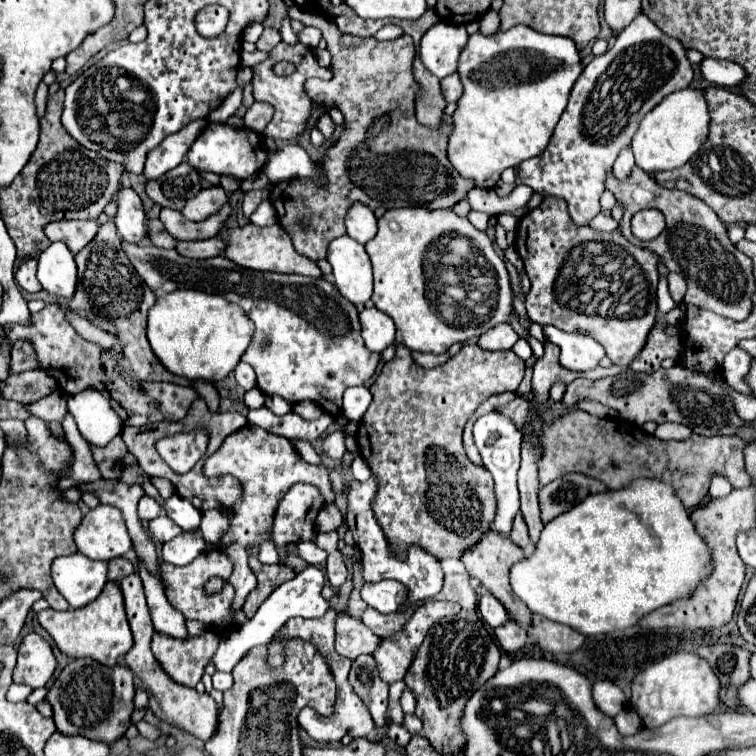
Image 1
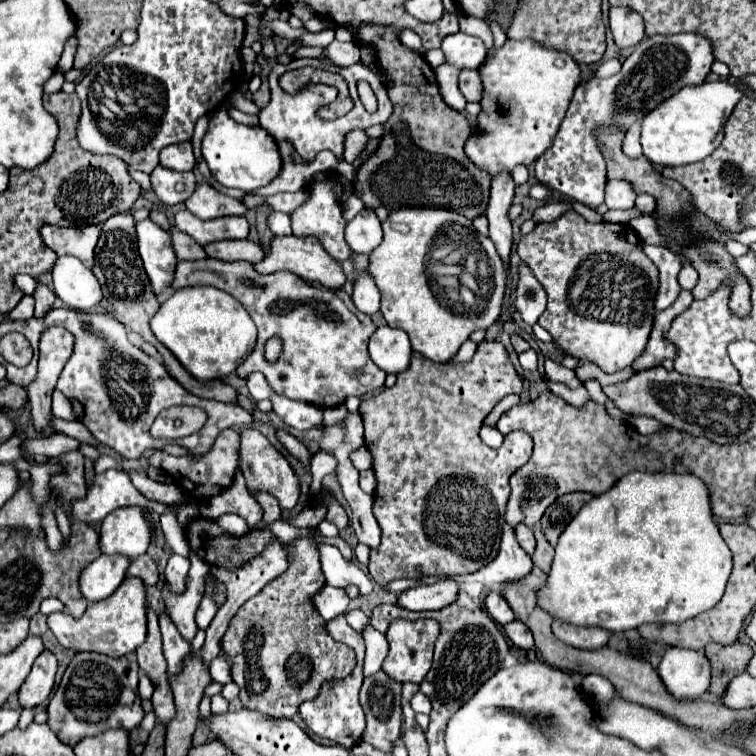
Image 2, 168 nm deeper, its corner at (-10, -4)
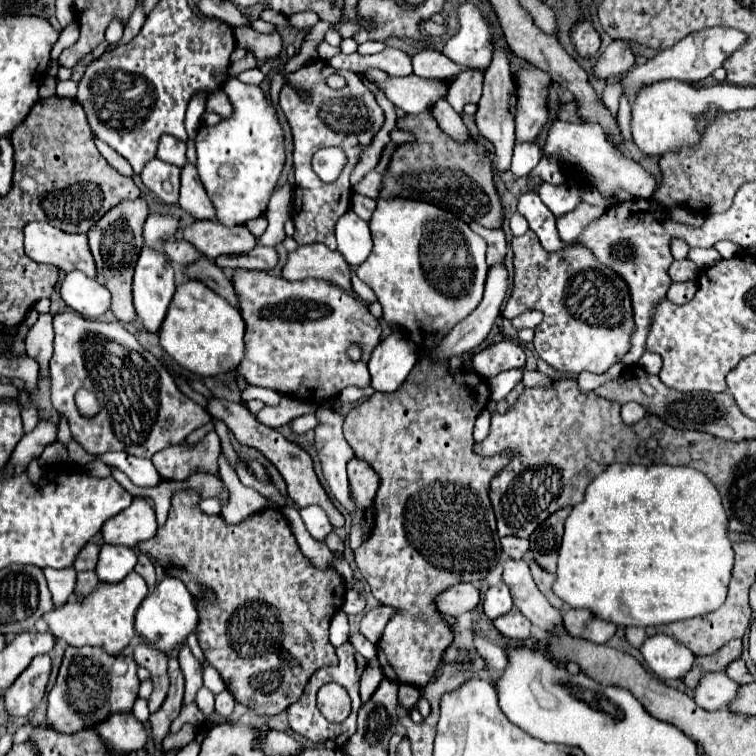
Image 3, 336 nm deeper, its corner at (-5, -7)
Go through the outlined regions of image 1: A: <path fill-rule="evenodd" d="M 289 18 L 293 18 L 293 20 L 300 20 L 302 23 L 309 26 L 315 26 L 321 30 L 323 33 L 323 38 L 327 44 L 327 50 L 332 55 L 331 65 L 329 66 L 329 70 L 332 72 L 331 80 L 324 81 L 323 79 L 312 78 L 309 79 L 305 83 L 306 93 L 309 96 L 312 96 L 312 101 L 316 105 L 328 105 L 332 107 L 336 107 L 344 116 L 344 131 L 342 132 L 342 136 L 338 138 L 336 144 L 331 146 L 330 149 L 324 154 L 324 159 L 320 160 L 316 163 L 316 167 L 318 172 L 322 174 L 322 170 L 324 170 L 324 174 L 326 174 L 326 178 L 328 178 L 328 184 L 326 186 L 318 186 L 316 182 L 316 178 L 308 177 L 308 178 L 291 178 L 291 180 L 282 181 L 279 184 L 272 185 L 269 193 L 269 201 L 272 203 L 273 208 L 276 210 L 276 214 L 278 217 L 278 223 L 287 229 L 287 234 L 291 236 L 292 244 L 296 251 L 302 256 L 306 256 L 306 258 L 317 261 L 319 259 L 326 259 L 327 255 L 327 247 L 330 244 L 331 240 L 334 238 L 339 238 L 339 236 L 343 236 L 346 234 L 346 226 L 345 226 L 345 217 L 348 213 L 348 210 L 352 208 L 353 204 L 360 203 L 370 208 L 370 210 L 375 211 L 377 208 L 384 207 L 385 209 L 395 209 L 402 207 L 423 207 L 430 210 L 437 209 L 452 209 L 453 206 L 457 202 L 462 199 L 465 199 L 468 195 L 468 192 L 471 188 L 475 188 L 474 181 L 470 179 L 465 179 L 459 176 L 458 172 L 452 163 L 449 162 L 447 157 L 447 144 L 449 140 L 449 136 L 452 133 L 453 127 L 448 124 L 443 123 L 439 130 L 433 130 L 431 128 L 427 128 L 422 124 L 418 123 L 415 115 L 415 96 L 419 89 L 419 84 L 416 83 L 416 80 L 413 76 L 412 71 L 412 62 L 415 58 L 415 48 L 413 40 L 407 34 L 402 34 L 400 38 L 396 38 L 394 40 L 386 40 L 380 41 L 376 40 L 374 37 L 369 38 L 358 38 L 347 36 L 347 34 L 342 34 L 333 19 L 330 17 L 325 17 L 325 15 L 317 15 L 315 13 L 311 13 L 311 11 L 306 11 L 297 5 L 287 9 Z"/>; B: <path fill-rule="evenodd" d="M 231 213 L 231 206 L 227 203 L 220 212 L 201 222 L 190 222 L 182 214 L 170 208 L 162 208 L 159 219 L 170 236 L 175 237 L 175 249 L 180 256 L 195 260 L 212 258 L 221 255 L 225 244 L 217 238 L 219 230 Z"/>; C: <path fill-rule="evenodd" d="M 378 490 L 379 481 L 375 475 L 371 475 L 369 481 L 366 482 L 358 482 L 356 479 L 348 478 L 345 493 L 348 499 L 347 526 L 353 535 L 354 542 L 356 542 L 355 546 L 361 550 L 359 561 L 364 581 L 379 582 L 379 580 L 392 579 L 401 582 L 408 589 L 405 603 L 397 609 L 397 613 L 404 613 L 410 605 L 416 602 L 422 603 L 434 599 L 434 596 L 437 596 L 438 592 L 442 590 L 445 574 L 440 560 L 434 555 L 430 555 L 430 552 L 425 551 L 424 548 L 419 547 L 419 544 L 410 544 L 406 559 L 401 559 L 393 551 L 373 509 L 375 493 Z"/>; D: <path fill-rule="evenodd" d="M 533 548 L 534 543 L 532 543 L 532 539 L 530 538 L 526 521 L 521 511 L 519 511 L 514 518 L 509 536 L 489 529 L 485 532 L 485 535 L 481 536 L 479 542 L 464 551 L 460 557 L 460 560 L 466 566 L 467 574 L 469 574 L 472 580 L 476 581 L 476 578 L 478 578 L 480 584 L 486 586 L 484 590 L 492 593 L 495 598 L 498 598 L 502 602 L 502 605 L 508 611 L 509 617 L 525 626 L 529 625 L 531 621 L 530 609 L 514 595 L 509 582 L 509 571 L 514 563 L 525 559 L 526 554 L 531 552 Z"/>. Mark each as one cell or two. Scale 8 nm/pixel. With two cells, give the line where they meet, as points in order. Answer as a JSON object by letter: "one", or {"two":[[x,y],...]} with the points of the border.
{"A":"one","B":{"two":[[216,237],[196,240],[177,241]]},"C":"one","D":{"two":[[509,536],[510,540],[527,552]]}}

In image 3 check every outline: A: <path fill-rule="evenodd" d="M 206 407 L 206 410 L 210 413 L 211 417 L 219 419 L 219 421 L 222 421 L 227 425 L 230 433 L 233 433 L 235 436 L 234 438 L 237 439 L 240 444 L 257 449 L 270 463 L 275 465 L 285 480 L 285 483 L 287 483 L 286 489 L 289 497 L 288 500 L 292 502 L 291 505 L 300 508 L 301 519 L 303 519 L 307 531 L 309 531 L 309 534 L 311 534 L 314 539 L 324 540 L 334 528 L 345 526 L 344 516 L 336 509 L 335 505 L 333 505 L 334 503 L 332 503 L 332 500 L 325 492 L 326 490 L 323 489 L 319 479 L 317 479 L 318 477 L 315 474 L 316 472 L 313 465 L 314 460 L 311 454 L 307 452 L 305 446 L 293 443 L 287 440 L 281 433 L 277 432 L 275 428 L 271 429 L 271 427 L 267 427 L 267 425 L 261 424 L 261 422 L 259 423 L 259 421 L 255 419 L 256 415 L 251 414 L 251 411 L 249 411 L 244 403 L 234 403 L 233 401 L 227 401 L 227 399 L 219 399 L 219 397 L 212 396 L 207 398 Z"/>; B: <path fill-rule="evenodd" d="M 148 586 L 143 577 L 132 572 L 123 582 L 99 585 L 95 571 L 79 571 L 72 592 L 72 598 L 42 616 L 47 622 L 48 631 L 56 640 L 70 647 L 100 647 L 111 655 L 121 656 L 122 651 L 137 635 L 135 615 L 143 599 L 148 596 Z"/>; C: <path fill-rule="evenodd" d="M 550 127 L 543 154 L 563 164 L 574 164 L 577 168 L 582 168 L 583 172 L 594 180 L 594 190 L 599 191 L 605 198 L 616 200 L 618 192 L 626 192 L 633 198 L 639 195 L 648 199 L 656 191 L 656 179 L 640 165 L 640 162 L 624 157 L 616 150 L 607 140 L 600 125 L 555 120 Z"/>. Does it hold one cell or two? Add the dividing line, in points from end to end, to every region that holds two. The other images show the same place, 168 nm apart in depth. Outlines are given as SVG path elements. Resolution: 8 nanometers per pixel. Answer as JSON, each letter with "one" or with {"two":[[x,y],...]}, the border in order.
{"A":{"two":[[300,509],[304,506],[316,504],[325,513],[333,528]]},"B":{"two":[[98,584],[83,602],[72,598]]},"C":"one"}

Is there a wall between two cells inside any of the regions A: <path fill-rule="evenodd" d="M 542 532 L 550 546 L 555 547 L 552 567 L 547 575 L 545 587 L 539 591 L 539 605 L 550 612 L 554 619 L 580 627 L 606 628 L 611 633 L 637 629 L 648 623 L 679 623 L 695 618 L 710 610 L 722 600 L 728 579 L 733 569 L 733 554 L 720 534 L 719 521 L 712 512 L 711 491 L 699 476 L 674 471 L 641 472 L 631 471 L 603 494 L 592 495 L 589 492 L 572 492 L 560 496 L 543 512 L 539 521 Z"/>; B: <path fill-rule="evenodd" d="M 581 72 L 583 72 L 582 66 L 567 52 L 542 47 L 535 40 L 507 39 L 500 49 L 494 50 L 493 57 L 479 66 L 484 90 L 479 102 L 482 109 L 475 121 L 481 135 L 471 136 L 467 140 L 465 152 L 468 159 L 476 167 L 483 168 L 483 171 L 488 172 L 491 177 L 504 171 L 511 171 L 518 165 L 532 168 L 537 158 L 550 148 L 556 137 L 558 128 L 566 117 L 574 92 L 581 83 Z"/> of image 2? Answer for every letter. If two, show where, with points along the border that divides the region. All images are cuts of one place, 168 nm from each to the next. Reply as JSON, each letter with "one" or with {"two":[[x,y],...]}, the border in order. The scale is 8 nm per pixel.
{"A":{"two":[[593,496],[565,526],[557,539],[555,547]]},"B":"one"}

